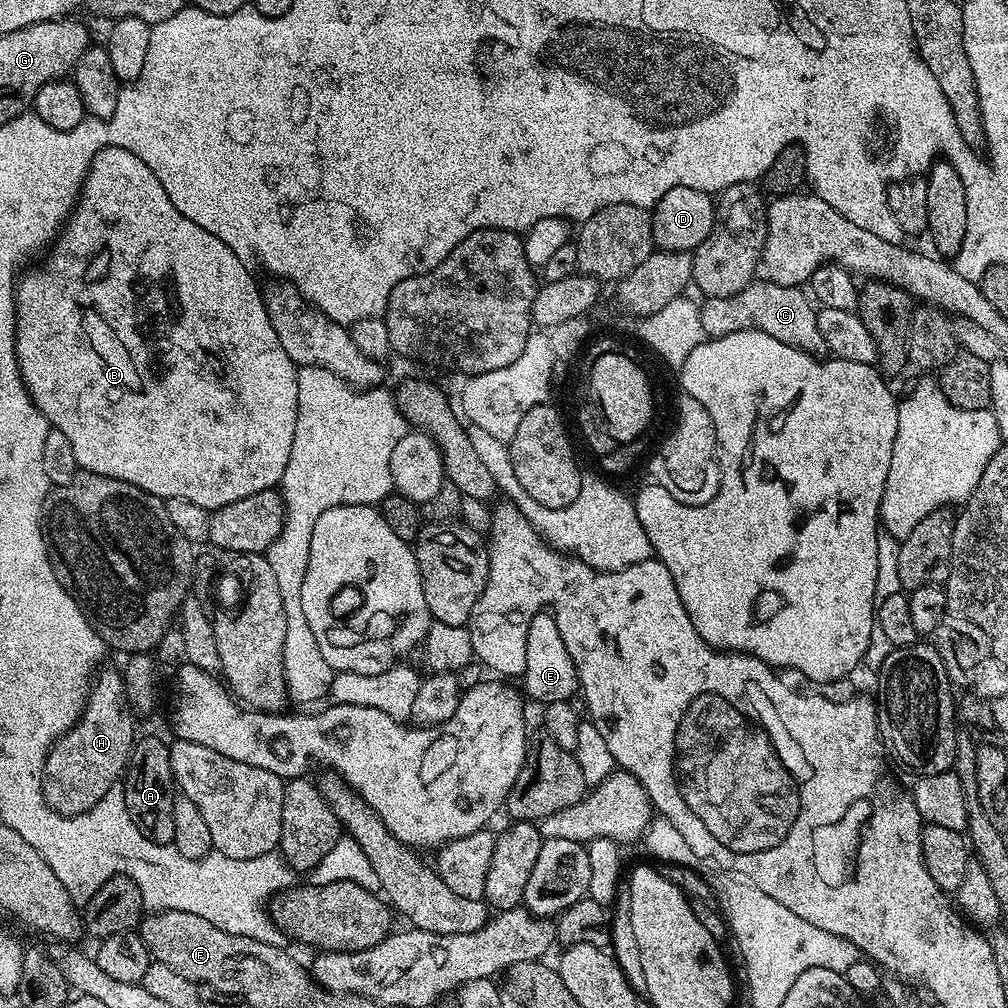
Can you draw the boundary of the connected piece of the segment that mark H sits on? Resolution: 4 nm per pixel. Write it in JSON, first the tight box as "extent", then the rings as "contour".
{"extent":[40,671,134,815],"contour":[[[119,671],[102,672],[93,679],[89,687],[88,702],[84,706],[80,719],[71,730],[64,733],[53,744],[44,763],[44,777],[40,780],[40,789],[44,791],[44,801],[53,813],[58,815],[86,814],[123,777],[124,769],[128,767],[128,758],[132,755],[134,743],[132,718],[134,719],[134,716],[126,707],[124,677]]]}

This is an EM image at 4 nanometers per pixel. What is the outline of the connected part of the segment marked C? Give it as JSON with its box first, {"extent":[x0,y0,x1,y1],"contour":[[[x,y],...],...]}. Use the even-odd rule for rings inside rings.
{"extent":[699,278,829,357],"contour":[[[756,278],[742,290],[738,290],[738,294],[730,294],[730,298],[707,297],[703,301],[705,304],[699,305],[704,335],[717,340],[739,332],[761,332],[770,334],[770,338],[778,338],[778,342],[804,352],[807,356],[827,357],[829,351],[826,338],[822,338],[818,331],[817,311],[812,308],[813,301],[808,301],[800,291],[799,287],[791,288],[767,278]]]}

